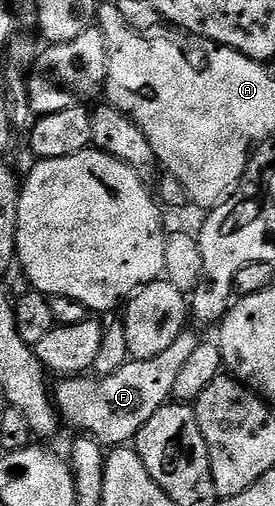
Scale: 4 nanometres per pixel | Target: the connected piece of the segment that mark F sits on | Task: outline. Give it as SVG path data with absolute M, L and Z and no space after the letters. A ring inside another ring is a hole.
M183 331L176 339L176 343L172 343L172 347L168 347L168 351L164 351L164 355L156 355L152 359L143 361L131 359L126 362L124 367L120 367L120 371L107 377L79 375L59 380L58 389L56 385L52 397L56 402L61 420L65 424L67 421L72 428L78 429L74 431L81 431L83 434L93 437L103 447L122 447L133 442L137 438L140 427L144 427L144 423L148 423L148 419L152 419L152 415L156 415L156 411L160 411L160 407L173 398L176 378L180 376L185 361L192 356L192 351L196 351L196 347L200 343L200 337L190 332Z

